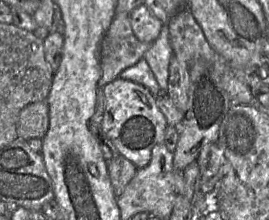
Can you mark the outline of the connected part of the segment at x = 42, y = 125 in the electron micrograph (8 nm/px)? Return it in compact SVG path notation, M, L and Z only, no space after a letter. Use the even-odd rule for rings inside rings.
M46 100L26 105L19 113L16 123L18 137L28 140L43 138L49 128L49 106Z

